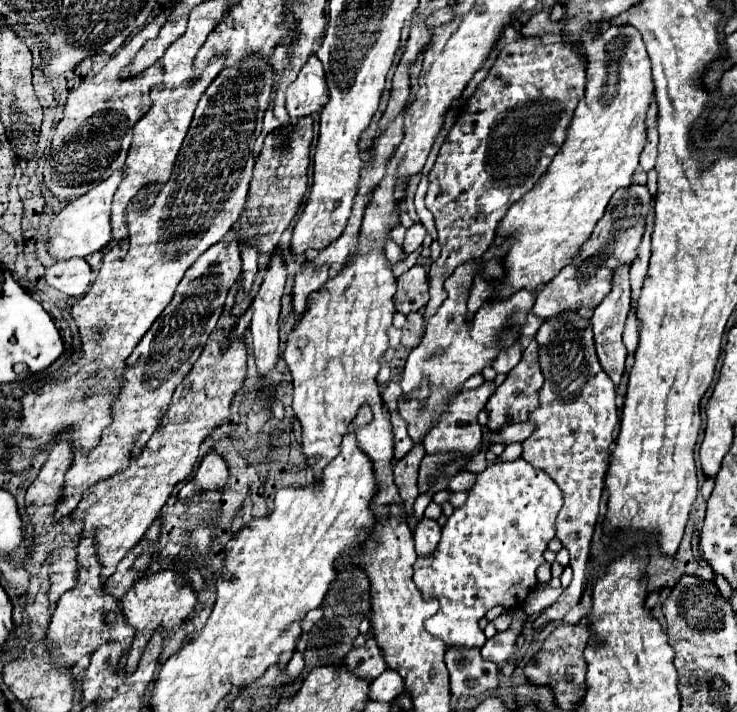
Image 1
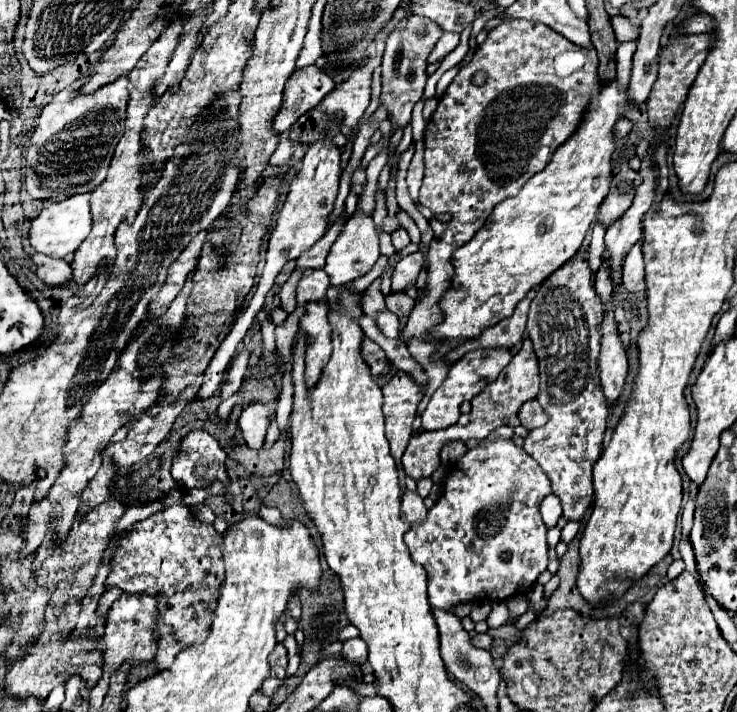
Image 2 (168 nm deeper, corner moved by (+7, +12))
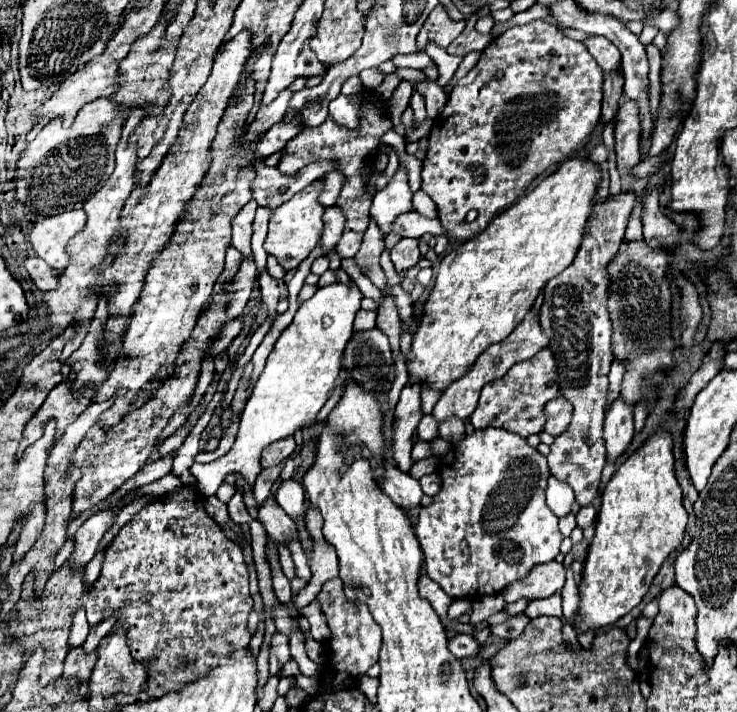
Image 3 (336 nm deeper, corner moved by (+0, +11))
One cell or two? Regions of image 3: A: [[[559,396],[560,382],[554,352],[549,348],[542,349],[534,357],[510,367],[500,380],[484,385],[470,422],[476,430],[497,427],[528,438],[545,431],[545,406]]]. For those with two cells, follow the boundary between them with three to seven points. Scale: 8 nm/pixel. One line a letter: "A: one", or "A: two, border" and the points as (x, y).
A: one

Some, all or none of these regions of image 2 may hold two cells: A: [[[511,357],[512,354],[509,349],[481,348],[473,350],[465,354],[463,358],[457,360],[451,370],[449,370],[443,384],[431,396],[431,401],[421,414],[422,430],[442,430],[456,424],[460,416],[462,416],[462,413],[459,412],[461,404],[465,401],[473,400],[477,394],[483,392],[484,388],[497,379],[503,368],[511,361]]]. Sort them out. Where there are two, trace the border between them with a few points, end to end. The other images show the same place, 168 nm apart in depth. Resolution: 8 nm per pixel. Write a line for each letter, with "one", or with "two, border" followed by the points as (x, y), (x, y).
A: one

